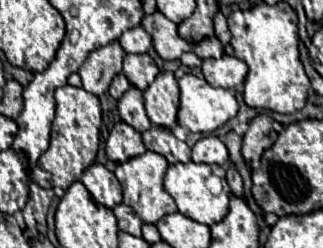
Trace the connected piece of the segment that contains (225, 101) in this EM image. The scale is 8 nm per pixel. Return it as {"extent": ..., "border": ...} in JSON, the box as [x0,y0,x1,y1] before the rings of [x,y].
{"extent":[178,75,238,133],"border":[[[196,75],[178,79],[180,109],[178,125],[192,133],[212,133],[238,113],[238,101],[228,89],[208,85]]]}

